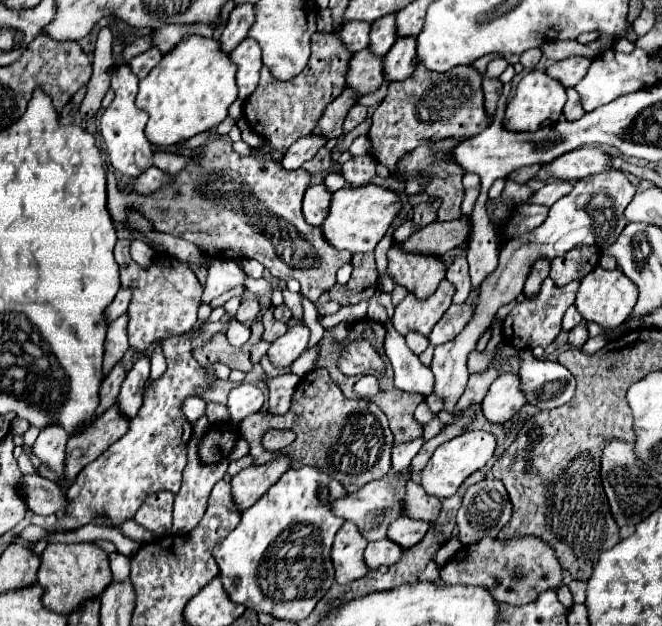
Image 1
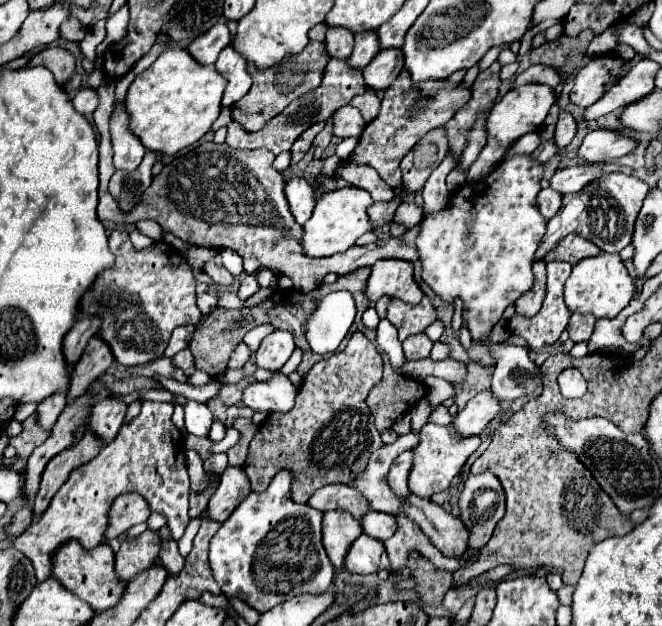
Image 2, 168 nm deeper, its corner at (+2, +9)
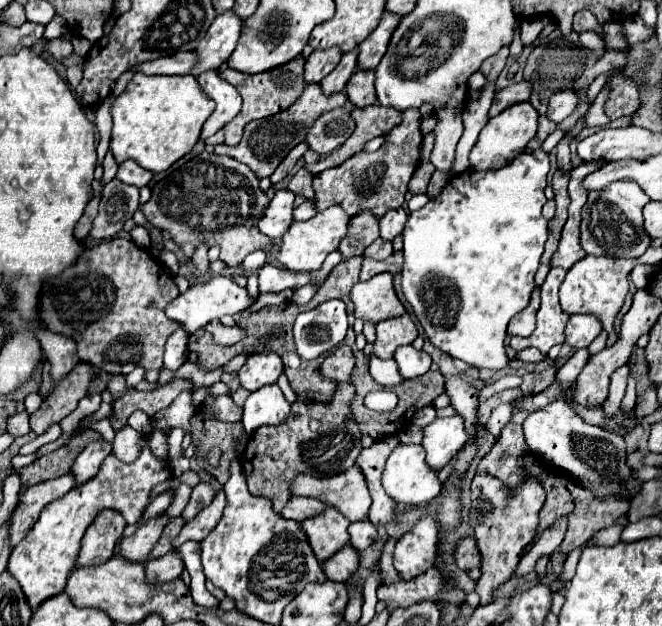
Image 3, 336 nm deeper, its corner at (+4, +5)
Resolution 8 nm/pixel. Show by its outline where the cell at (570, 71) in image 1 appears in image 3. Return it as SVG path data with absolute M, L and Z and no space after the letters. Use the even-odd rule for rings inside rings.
M521 80L521 82L513 82L509 84L507 88L499 90L495 100L493 100L493 106L489 110L489 116L497 116L499 112L503 112L507 106L511 104L517 104L517 102L527 102L531 98L531 90L533 90L533 84L529 80Z

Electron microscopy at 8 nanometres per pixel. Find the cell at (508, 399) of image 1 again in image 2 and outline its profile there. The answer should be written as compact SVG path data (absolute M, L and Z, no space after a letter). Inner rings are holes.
M485 390L471 398L463 410L451 420L451 426L457 436L479 436L483 428L497 416L499 402L491 396L491 390Z

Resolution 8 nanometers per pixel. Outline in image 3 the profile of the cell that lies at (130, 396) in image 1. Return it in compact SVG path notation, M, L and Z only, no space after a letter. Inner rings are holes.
M99 438L95 442L91 442L89 446L83 448L83 452L77 456L75 464L73 464L73 474L75 474L75 480L77 484L81 482L87 482L89 478L93 478L97 472L99 472L99 466L103 462L103 458L113 450L113 446L105 440L105 438Z

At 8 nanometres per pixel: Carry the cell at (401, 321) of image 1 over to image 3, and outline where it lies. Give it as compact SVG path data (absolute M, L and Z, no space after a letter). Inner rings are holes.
M409 314L383 320L377 324L377 340L373 354L381 358L391 358L399 346L411 344L417 336L419 336L417 326Z

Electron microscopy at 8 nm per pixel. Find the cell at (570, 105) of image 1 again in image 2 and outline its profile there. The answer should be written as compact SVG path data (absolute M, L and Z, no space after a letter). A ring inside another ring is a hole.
M561 110L559 120L557 120L557 128L555 128L555 144L559 146L559 150L569 146L571 140L575 138L575 134L577 134L577 122L575 122L575 118L569 112Z

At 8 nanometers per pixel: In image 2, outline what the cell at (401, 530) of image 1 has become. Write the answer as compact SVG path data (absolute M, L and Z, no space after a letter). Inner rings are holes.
M369 512L365 514L365 518L361 518L361 528L367 536L385 542L387 538L391 538L397 530L395 518L391 518L391 514L383 514L383 512Z

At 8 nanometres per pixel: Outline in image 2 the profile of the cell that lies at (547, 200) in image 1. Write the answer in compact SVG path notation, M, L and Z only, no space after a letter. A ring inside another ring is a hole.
M581 164L581 166L569 166L567 170L557 170L551 178L551 188L561 194L575 194L577 190L583 190L593 180L599 180L603 176L603 168L599 164Z

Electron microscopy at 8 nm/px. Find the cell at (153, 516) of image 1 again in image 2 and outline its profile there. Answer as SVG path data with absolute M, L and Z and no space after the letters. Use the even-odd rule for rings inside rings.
M135 492L121 494L115 498L111 510L109 510L109 528L105 530L103 542L109 542L121 534L125 534L131 526L145 522L149 518L151 510L149 504Z

